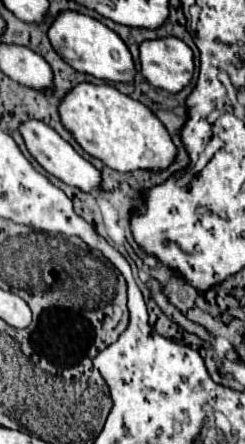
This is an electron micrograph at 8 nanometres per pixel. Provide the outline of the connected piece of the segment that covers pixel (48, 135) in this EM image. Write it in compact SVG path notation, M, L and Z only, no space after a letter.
M29 119L29 121L23 121L19 125L19 133L25 141L25 147L27 151L33 155L33 159L51 175L55 175L57 179L61 179L63 183L67 185L73 185L73 187L79 187L83 191L89 191L89 193L95 193L99 189L99 171L89 163L85 161L67 141L63 141L47 123L43 121L37 121L37 119Z

